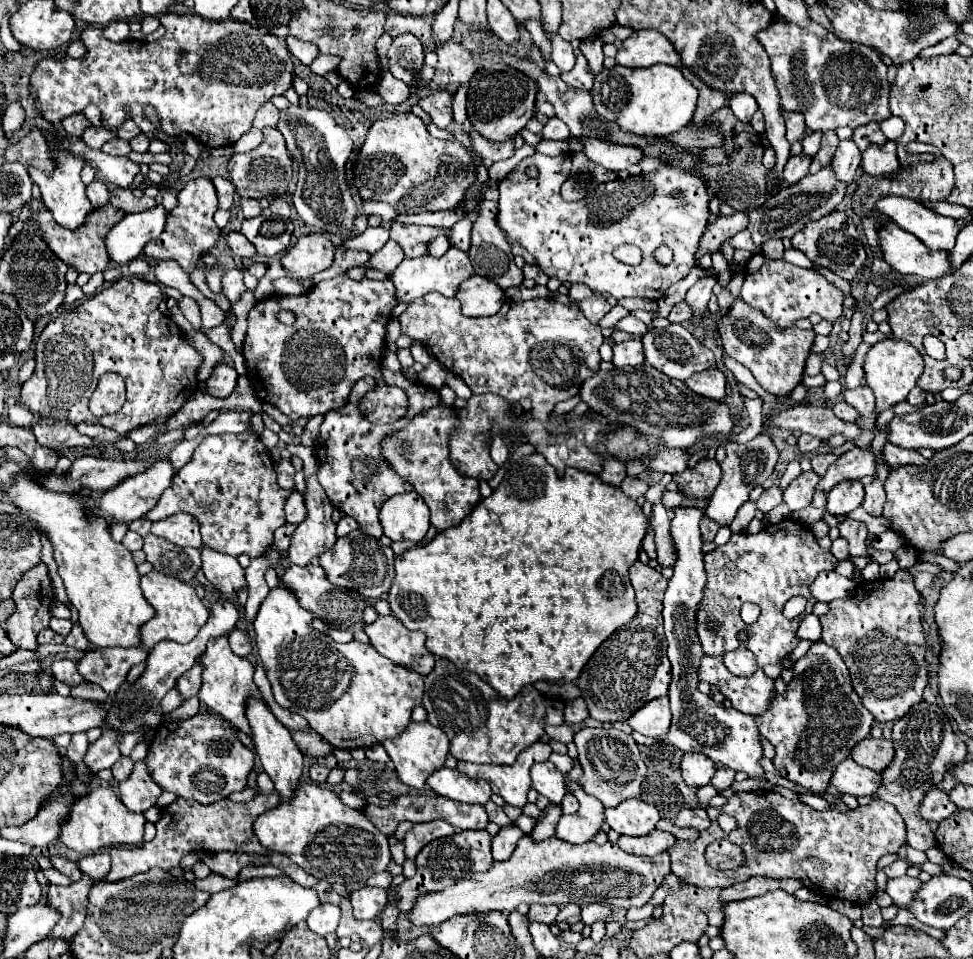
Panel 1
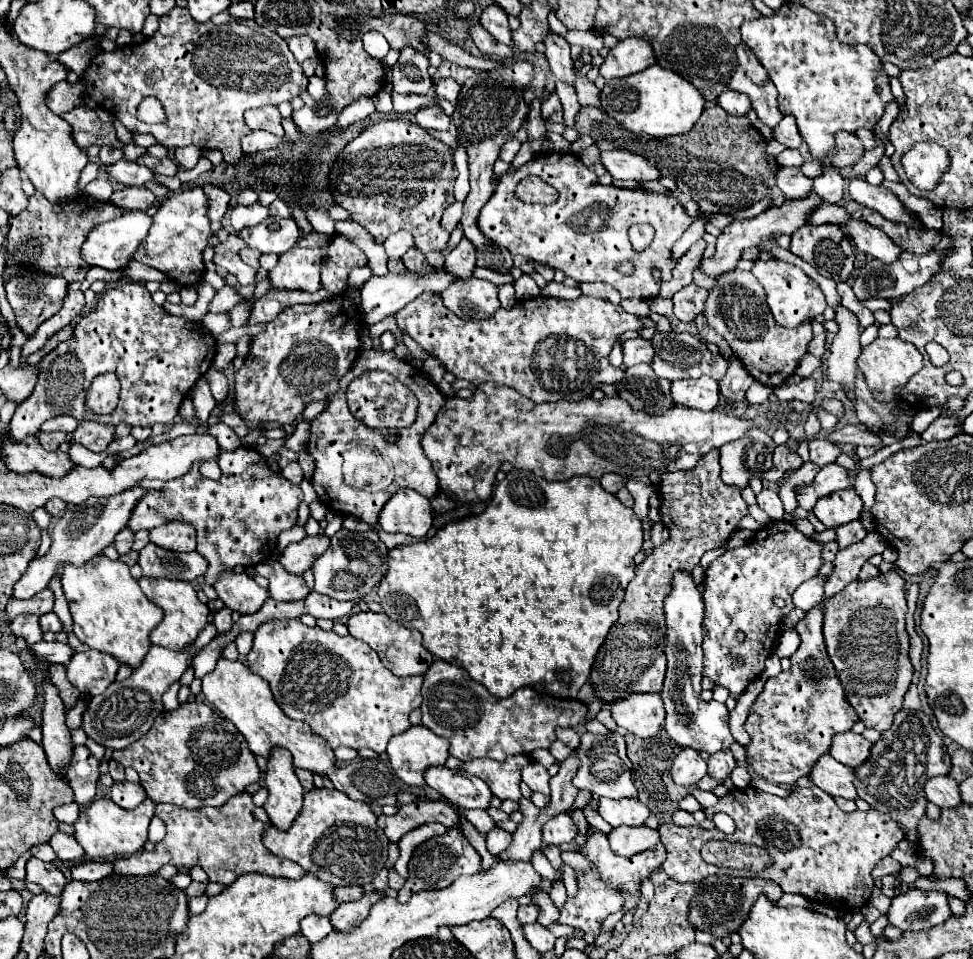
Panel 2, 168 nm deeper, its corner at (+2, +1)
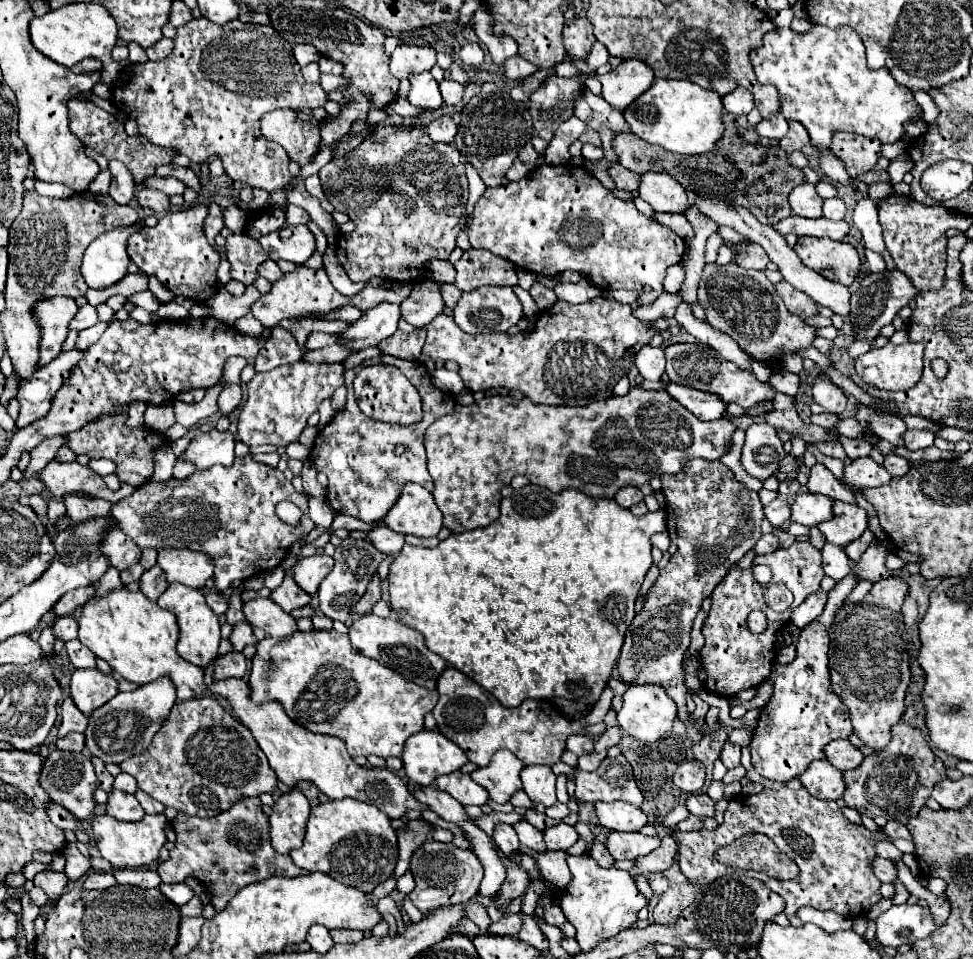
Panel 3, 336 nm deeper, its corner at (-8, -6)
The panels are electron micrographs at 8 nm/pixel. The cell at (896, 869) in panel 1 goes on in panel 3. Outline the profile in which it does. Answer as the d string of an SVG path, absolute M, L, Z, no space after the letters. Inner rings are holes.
M876 858L874 860L874 872L876 872L876 878L880 882L894 882L898 878L898 868L892 860L886 860L886 858Z

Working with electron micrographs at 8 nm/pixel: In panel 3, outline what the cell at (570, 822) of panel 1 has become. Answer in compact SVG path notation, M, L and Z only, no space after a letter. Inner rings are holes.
M558 822L552 828L544 830L544 842L548 850L568 850L572 844L576 844L576 840L578 832L566 822Z

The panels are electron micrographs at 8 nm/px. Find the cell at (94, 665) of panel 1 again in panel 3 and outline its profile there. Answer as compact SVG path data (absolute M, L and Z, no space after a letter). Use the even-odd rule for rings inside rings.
M84 668L72 674L70 696L86 716L90 716L94 708L106 704L116 694L118 682L114 678L114 672L104 674L98 668Z

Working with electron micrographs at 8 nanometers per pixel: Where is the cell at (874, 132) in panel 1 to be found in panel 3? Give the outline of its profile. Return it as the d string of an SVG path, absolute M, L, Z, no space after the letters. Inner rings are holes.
M880 158L880 160L878 160L878 164L876 164L868 174L862 174L862 176L860 176L860 180L862 180L862 182L866 182L866 184L874 184L874 182L888 182L888 172L886 172L888 164L890 164L890 160L888 160L888 158Z

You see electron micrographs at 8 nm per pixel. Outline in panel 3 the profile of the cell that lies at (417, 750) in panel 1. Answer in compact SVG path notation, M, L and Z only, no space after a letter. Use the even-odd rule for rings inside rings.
M422 730L404 744L402 762L410 782L432 784L438 776L460 770L468 762L464 750L434 730Z

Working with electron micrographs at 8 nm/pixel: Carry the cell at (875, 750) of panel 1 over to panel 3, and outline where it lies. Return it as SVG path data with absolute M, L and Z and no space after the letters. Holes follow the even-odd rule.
M834 740L826 746L826 760L834 764L838 770L852 770L858 768L864 760L864 754L850 744L850 740Z

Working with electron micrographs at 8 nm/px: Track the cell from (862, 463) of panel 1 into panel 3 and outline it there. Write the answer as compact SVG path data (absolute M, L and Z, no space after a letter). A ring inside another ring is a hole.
M798 492L792 504L792 520L804 526L816 526L824 520L832 518L834 498L812 494L812 492Z

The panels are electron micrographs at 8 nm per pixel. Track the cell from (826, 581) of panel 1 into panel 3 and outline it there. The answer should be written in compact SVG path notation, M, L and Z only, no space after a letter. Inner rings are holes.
M818 590L814 594L810 594L798 608L794 608L792 612L792 622L798 626L798 628L804 628L808 622L816 620L820 614L822 614L822 608L826 604L826 598L828 594L824 590Z

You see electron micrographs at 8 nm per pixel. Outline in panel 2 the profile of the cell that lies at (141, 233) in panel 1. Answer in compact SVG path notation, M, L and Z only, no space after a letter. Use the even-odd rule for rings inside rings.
M126 211L116 221L96 225L88 233L88 237L86 237L86 241L80 249L80 255L84 257L84 261L88 261L90 267L102 267L102 269L108 269L108 271L118 271L118 269L128 265L128 261L132 259L140 241L148 235L150 225L152 225L152 219L144 211Z

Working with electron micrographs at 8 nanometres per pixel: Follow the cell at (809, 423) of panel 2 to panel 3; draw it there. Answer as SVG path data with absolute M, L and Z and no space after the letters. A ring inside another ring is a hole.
M824 412L824 414L812 414L812 416L810 416L810 422L828 430L828 428L832 428L832 426L838 422L838 416L828 414L828 412Z

